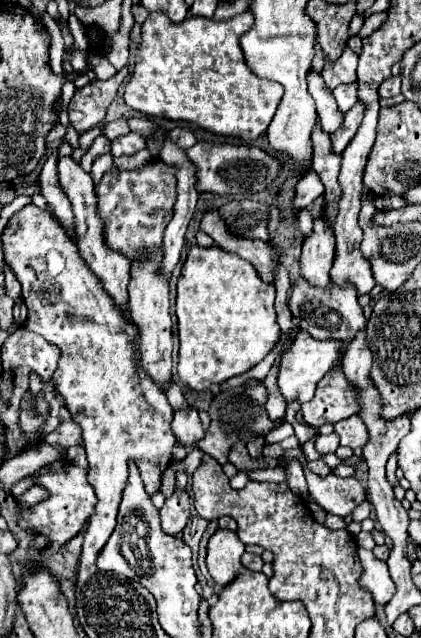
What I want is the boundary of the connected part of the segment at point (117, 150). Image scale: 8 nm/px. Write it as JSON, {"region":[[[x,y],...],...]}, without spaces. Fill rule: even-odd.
{"region":[[[128,133],[128,135],[112,141],[112,155],[114,157],[132,155],[144,147],[146,147],[146,141],[144,141],[144,137],[140,137],[140,133]]]}

